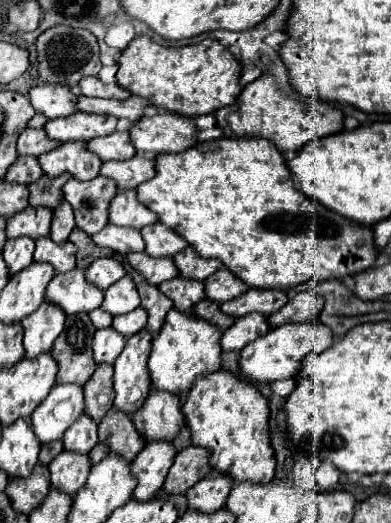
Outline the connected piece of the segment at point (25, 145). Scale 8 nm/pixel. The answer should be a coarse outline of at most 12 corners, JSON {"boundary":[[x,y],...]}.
{"boundary":[[26,128],[18,154],[40,156],[56,146],[42,128]]}

